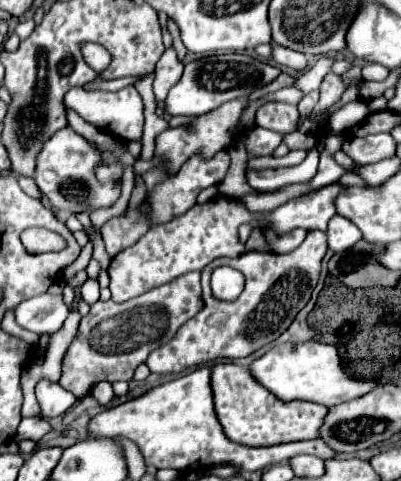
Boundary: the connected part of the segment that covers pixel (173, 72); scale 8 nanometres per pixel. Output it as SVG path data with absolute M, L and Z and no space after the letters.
M173 48L165 50L155 68L153 94L157 102L163 102L167 98L167 92L181 80L181 74L183 74L183 64L177 60L175 50Z

